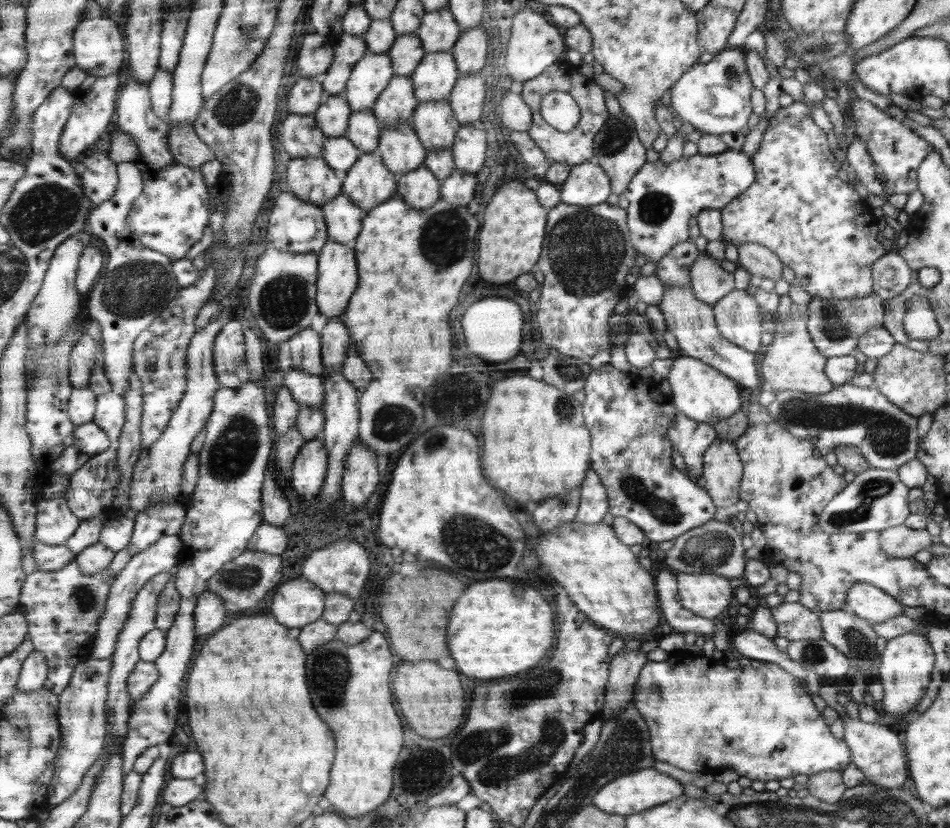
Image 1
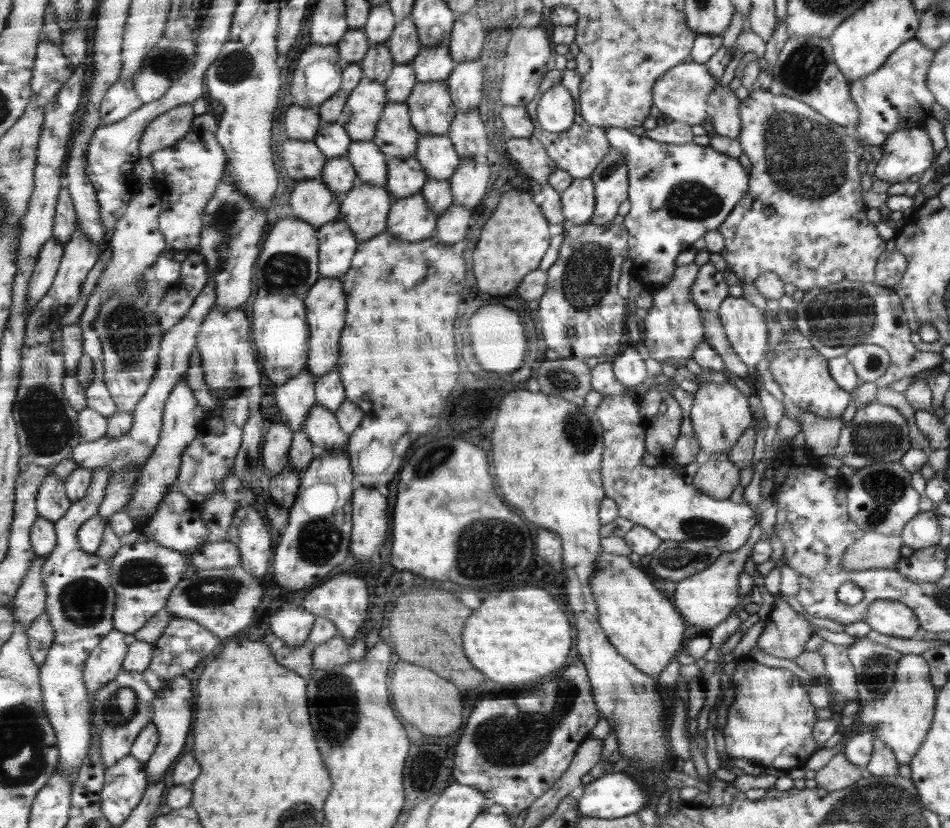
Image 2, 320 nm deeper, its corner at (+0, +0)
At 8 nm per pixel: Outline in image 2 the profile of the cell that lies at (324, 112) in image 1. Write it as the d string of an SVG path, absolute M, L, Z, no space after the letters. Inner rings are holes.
M336 120L334 122L322 122L313 141L330 159L339 156L346 157L353 140L347 130L344 130L344 127Z

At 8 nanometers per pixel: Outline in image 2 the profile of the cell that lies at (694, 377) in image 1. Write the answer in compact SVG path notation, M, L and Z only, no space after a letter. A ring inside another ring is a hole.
M728 380L725 383L704 383L699 386L693 397L691 422L694 424L695 437L699 439L702 454L729 458L731 449L739 442L741 435L750 429L752 412L748 408L748 400Z

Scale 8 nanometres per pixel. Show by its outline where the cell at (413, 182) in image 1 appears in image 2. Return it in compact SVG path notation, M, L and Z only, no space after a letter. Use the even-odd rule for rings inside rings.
M416 193L406 198L394 201L390 206L390 213L387 217L387 232L396 236L396 239L404 242L418 242L431 238L434 230L438 228L438 215L428 207L428 202L421 193Z

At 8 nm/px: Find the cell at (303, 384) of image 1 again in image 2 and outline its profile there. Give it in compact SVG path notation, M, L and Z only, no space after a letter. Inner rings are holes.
M317 404L309 412L304 426L304 433L317 450L340 450L350 439L343 432L335 413Z

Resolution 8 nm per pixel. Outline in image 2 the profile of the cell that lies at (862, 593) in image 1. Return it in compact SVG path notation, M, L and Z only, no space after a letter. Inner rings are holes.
M876 600L869 607L865 622L872 630L896 636L912 638L918 632L917 615L911 607L896 600Z

